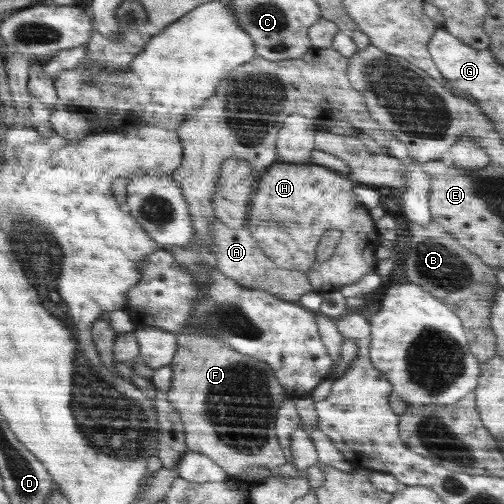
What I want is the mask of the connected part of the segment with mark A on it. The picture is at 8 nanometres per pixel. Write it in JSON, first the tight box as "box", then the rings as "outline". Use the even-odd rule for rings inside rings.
{"box":[212,217,314,303],"outline":[[[217,217],[213,226],[213,235],[215,244],[212,246],[212,252],[216,256],[217,268],[238,284],[249,290],[268,290],[274,297],[292,303],[299,302],[302,295],[314,292],[313,286],[303,272],[288,270],[274,264],[257,245],[256,239],[250,234],[247,227],[230,228]]]}

